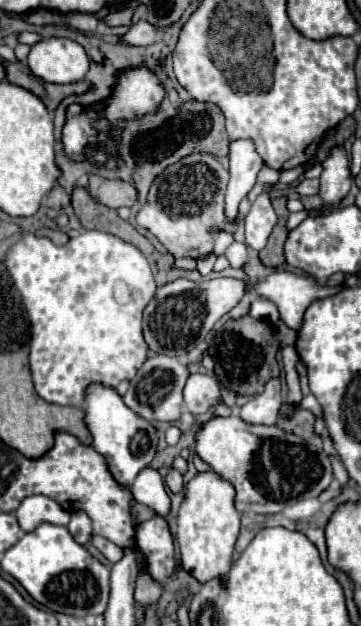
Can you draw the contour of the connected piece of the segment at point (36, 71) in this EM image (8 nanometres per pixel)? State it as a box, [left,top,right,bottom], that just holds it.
[28,38,88,84]

